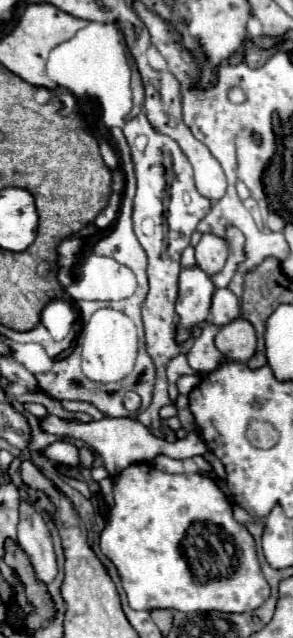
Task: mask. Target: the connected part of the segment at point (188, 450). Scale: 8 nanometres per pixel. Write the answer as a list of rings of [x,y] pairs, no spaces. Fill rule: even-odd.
[[[46,416],[46,418],[40,420],[40,428],[48,434],[56,434],[58,438],[70,436],[70,438],[84,440],[92,450],[96,450],[100,454],[100,458],[104,460],[104,468],[110,476],[120,474],[120,470],[128,468],[130,464],[152,462],[152,458],[156,458],[158,454],[166,454],[170,458],[182,460],[182,458],[192,458],[192,456],[198,456],[198,454],[202,456],[208,450],[206,442],[200,438],[200,434],[196,430],[188,432],[186,438],[176,440],[174,444],[170,444],[170,442],[150,434],[148,428],[134,418],[102,418],[102,420],[94,420],[90,424],[84,424],[84,422],[66,422],[66,420],[60,420],[56,416]]]

